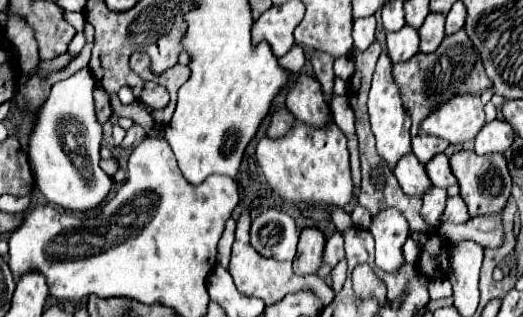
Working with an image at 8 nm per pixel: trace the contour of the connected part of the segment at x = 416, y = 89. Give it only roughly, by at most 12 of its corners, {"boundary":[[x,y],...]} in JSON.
{"boundary":[[465,29],[393,65],[417,135],[455,95],[491,87]]}

